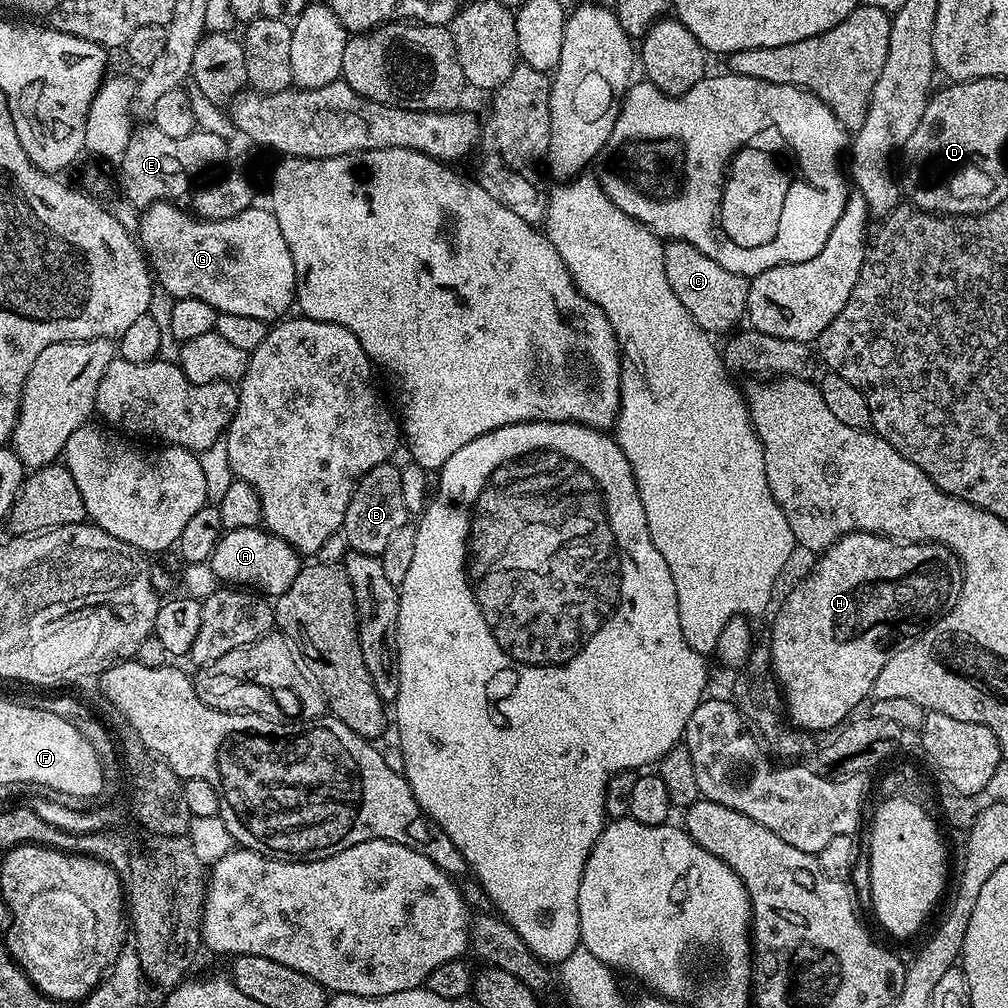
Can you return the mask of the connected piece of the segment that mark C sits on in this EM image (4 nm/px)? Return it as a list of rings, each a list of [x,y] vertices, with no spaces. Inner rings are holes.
[[[671,240],[665,245],[663,266],[666,268],[670,288],[704,332],[716,336],[718,332],[733,331],[739,320],[745,317],[747,277],[726,270],[684,240]]]

